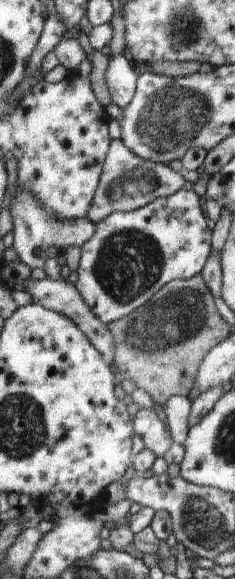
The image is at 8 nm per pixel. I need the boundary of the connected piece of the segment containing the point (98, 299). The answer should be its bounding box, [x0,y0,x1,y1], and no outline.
[74,188,212,325]

